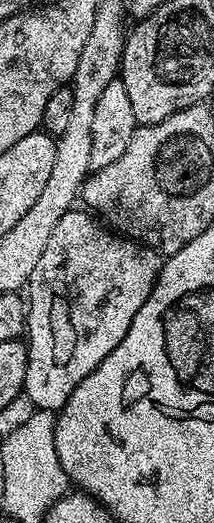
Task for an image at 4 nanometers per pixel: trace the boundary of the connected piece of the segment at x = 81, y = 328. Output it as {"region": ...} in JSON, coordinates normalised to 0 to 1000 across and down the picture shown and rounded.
{"region":[[[341,402],[290,409],[121,545],[131,698],[107,755],[140,761],[173,784],[276,790],[327,753],[364,746],[364,730],[416,719],[486,690],[495,677],[589,646],[607,616],[626,616],[626,600],[645,600],[682,570],[701,570],[766,501],[771,491],[729,476],[547,447],[425,403]]]}

